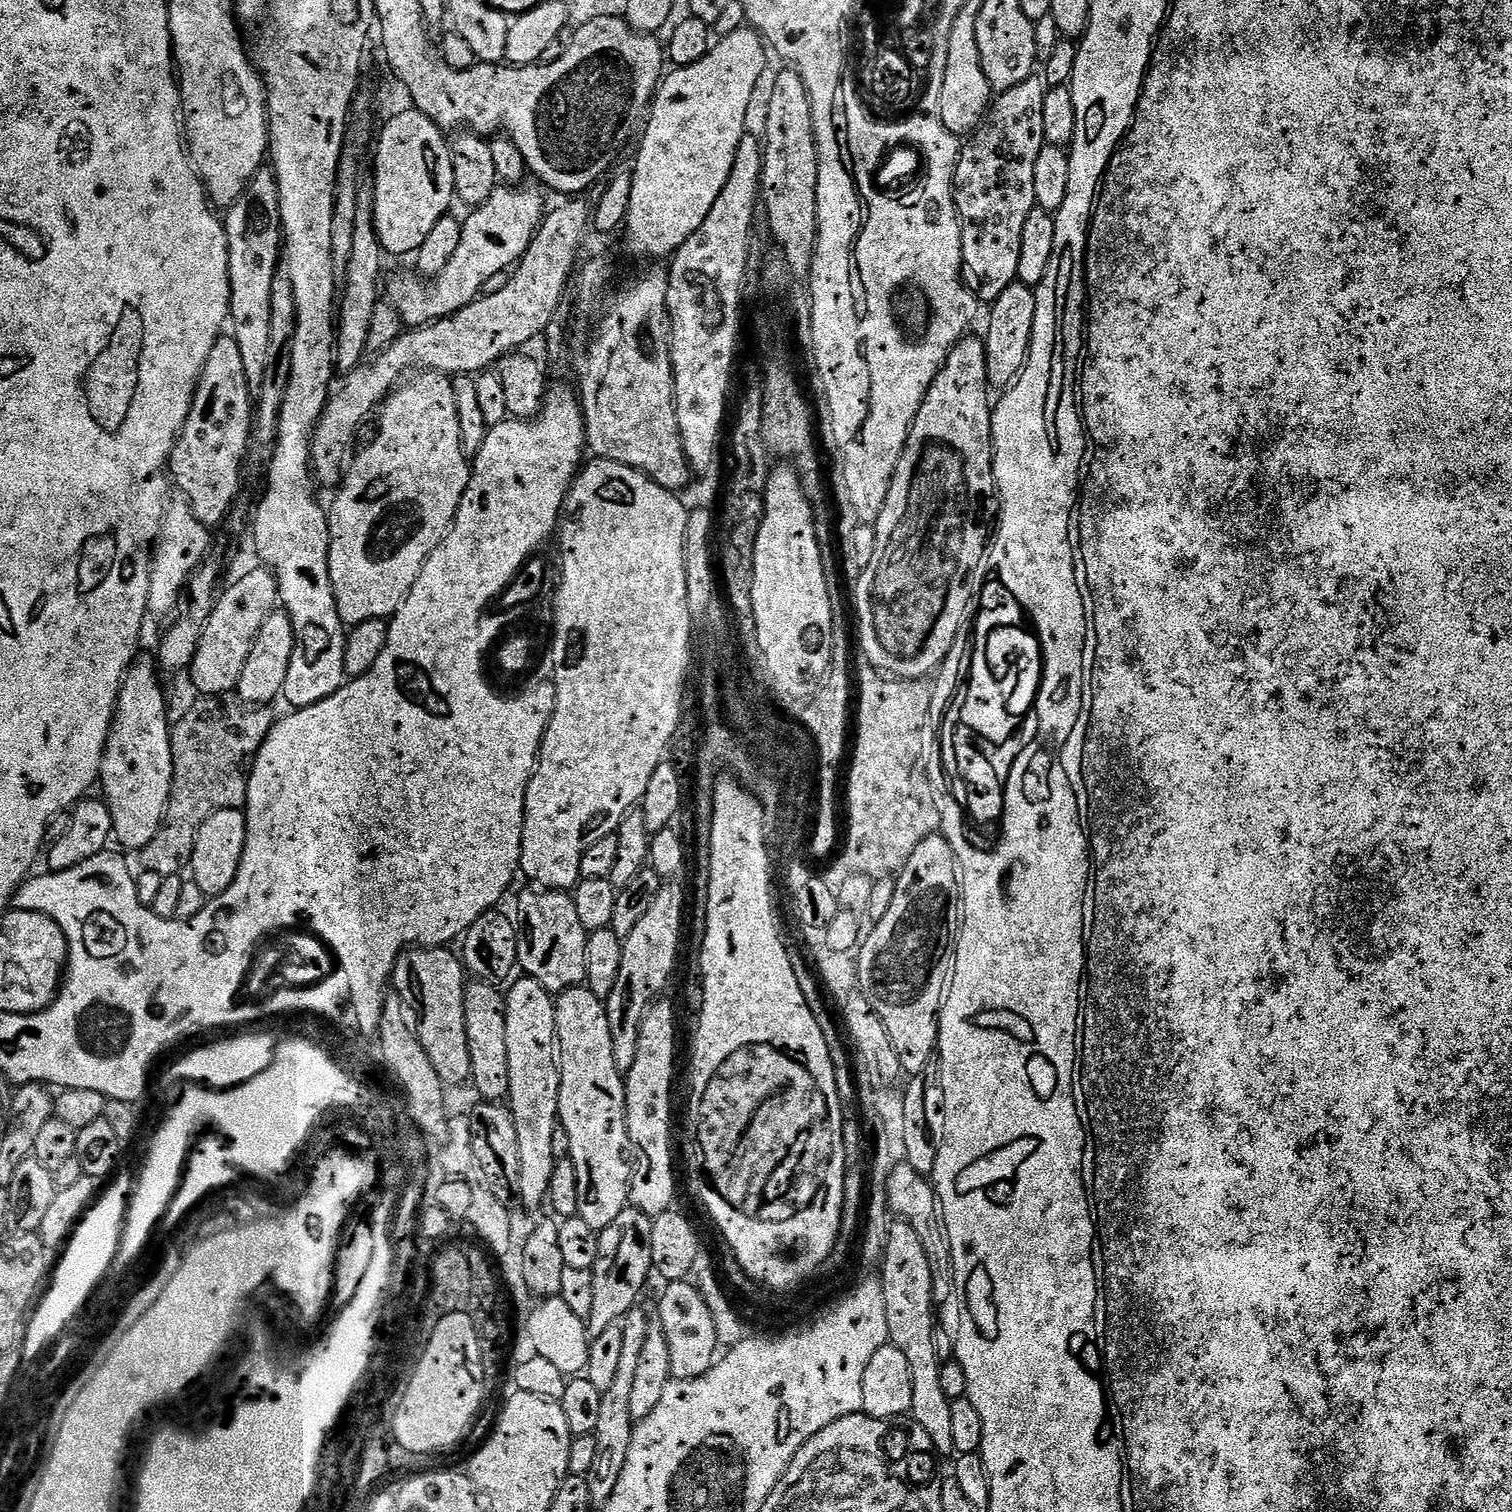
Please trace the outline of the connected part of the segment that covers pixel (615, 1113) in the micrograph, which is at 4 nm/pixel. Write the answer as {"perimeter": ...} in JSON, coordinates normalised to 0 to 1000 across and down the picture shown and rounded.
{"perimeter":[[[388,652],[370,657],[368,662],[368,685],[370,687],[370,740],[377,750],[377,766],[382,774],[382,804],[385,808],[393,811],[395,816],[399,814],[409,803],[416,798],[415,787],[418,782],[419,771],[415,770],[417,755],[415,738],[413,736],[413,712],[406,705],[406,692],[403,689],[403,676],[400,662],[396,661]]]}

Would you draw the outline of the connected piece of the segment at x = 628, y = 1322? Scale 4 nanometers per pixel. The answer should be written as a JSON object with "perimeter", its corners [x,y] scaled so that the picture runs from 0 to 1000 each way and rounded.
{"perimeter":[[[425,864],[417,865],[413,869],[410,879],[411,880],[411,899],[409,903],[409,909],[406,911],[406,917],[398,923],[396,943],[393,948],[396,962],[393,962],[393,970],[390,970],[389,976],[389,985],[392,995],[399,996],[406,988],[406,983],[409,983],[409,977],[411,975],[411,970],[414,970],[414,962],[417,962],[418,945],[419,940],[417,935],[417,922],[419,915],[419,908],[422,903],[422,897],[425,896],[425,890],[427,888],[427,880],[430,871],[425,868]]]}

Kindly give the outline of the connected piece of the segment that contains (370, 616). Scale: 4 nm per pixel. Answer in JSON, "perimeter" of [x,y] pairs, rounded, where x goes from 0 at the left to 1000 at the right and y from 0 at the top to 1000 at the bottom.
{"perimeter":[[[278,245],[272,250],[268,251],[260,259],[259,261],[254,265],[251,271],[251,286],[249,292],[244,296],[241,296],[229,308],[224,321],[222,329],[220,331],[220,336],[216,337],[217,347],[218,348],[218,385],[221,388],[221,396],[224,401],[225,410],[229,414],[235,414],[243,410],[253,410],[262,407],[265,399],[270,394],[270,392],[274,388],[274,385],[278,381],[279,374],[287,366],[287,364],[296,355],[299,346],[302,344],[302,338],[306,332],[306,329],[310,323],[310,318],[312,316],[312,310],[310,305],[307,303],[307,298],[304,294],[304,282],[303,282],[303,266],[300,263],[300,255],[299,251],[294,247]]]}

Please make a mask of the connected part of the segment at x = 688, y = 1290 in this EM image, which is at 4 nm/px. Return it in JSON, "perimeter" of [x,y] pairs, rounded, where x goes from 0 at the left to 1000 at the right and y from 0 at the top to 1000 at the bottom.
{"perimeter":[[[454,846],[446,847],[438,850],[439,855],[437,857],[437,870],[435,875],[440,882],[440,890],[443,890],[443,906],[445,913],[458,913],[462,910],[466,910],[471,905],[472,900],[474,899],[475,887],[472,880],[472,872],[470,869],[470,864],[464,858],[464,856],[460,850]]]}

